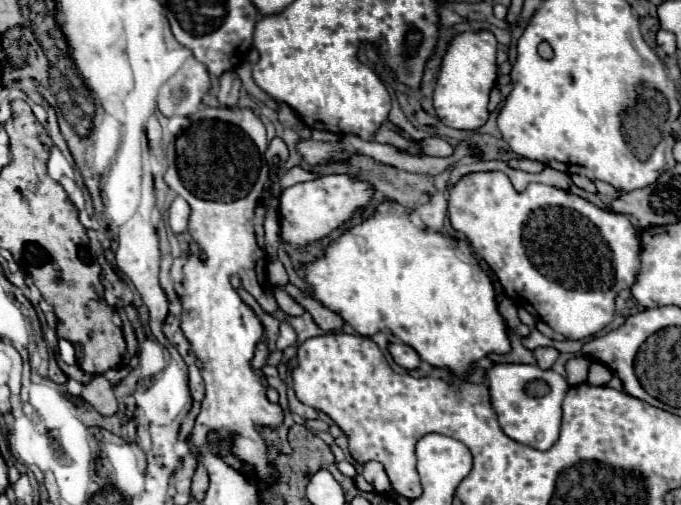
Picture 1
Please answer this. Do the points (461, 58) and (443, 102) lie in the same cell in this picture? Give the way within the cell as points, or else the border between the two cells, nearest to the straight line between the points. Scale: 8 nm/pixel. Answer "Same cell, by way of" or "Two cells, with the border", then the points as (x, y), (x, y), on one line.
Same cell, by way of (456, 80)

